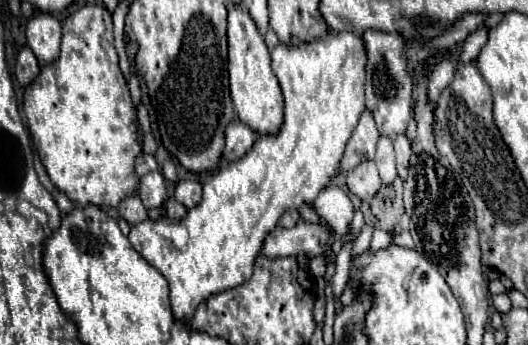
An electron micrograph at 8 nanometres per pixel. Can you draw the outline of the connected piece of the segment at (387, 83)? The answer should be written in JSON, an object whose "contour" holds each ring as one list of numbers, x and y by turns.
{"contour":[[366,30,362,34,368,54,366,64,366,108,374,114,380,134,390,134,390,138,404,134,412,118,412,78,406,72,406,60,402,56,402,36,382,30]]}

